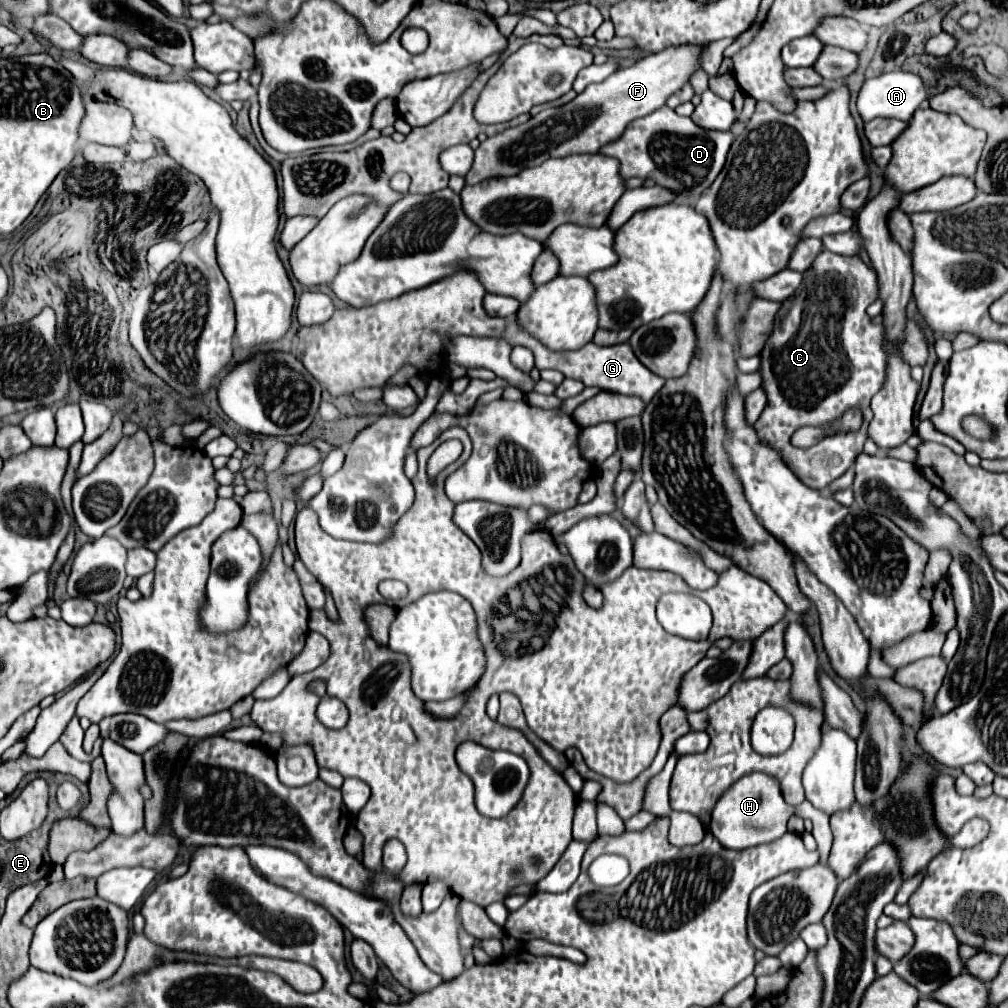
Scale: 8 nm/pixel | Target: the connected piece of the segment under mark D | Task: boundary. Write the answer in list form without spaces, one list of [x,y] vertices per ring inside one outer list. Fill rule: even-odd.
[[[660,106],[656,112],[632,120],[624,134],[608,142],[600,152],[604,156],[612,156],[620,160],[620,174],[624,180],[628,178],[652,178],[656,184],[674,190],[680,198],[678,204],[694,206],[698,196],[714,182],[720,174],[730,144],[734,140],[734,132],[716,132],[696,126],[690,118],[678,116],[672,108]]]

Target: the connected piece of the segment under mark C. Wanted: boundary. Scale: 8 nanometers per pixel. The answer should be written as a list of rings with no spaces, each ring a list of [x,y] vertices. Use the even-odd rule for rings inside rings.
[[[824,250],[824,252],[820,252],[820,256],[816,258],[816,262],[812,264],[812,268],[808,268],[808,270],[804,272],[804,282],[802,282],[802,286],[800,286],[800,292],[790,298],[790,306],[786,308],[786,312],[784,312],[784,316],[780,318],[778,326],[776,326],[774,332],[770,334],[770,338],[768,338],[768,342],[766,342],[766,346],[764,346],[764,350],[760,352],[760,358],[762,358],[760,372],[762,372],[762,378],[764,378],[762,386],[764,386],[766,394],[768,394],[768,406],[764,408],[762,416],[760,416],[758,422],[754,424],[754,426],[756,426],[756,432],[758,432],[760,440],[764,440],[768,446],[772,446],[774,450],[778,450],[778,452],[782,454],[782,458],[784,458],[784,462],[788,464],[788,468],[800,478],[800,482],[804,482],[804,484],[810,486],[810,488],[826,490],[836,478],[840,478],[840,476],[854,464],[856,456],[862,454],[864,442],[868,440],[868,424],[870,424],[870,420],[872,420],[872,410],[870,410],[868,406],[870,406],[872,396],[884,386],[884,382],[886,382],[886,368],[888,368],[886,330],[884,330],[884,326],[872,326],[872,320],[870,320],[870,316],[866,314],[866,308],[868,308],[874,300],[878,300],[878,296],[880,296],[880,294],[878,294],[878,276],[876,276],[876,272],[874,272],[868,264],[864,264],[864,262],[862,262],[860,258],[856,258],[856,256],[854,256],[854,258],[844,258],[844,256],[840,256],[840,254],[834,254],[834,252]],[[856,406],[860,406],[860,408],[864,410],[864,424],[862,424],[862,428],[860,428],[858,432],[834,434],[832,438],[826,438],[826,440],[822,440],[820,444],[816,444],[816,446],[812,446],[812,448],[806,448],[806,450],[794,448],[794,446],[790,444],[790,436],[792,436],[798,428],[802,428],[802,426],[826,426],[828,422],[836,420],[836,418],[840,416],[840,412],[844,412],[844,410],[848,410],[848,408],[856,408]]]

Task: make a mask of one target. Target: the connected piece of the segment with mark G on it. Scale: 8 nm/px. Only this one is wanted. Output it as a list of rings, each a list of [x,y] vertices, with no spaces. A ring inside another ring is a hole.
[[[510,318],[504,332],[502,332],[504,340],[514,340],[512,344],[522,344],[526,348],[530,348],[534,352],[536,358],[536,368],[544,370],[544,368],[554,368],[558,372],[562,372],[566,378],[574,378],[580,380],[584,386],[598,386],[600,390],[608,390],[608,392],[618,392],[618,394],[626,394],[626,396],[640,396],[644,402],[652,400],[652,396],[664,386],[664,378],[652,374],[632,352],[632,348],[628,344],[614,344],[614,346],[596,346],[594,342],[586,344],[580,350],[570,350],[570,352],[556,352],[546,348],[540,340],[536,340],[532,334],[528,334],[518,318]]]

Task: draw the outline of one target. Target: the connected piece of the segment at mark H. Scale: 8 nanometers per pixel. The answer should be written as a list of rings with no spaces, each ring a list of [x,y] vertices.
[[[750,772],[742,776],[736,784],[732,784],[718,798],[718,802],[712,808],[710,832],[724,848],[744,850],[744,848],[752,848],[784,836],[788,832],[786,822],[796,812],[798,812],[798,806],[788,806],[784,802],[780,784],[776,778],[764,772]]]

